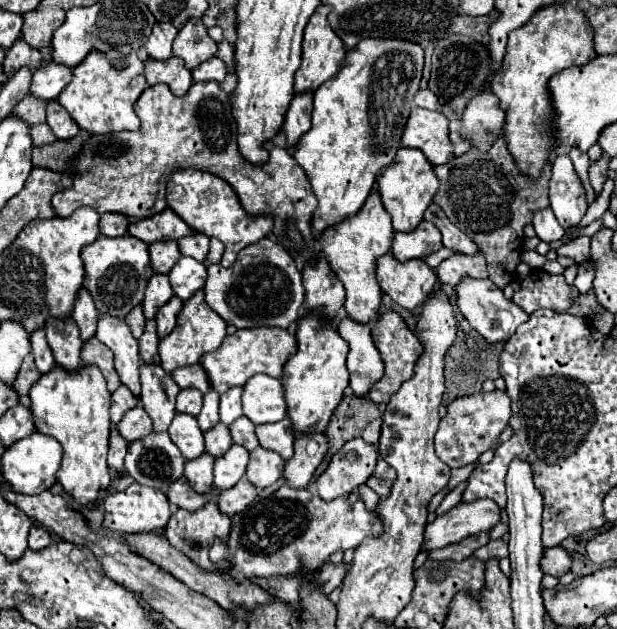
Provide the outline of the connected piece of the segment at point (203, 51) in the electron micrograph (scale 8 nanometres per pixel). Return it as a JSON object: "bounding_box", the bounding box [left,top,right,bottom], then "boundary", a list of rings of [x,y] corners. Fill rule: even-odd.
{"bounding_box":[174,18,218,70],"boundary":[[[192,18],[192,22],[186,22],[174,40],[174,56],[182,58],[188,70],[216,56],[216,52],[218,44],[208,36],[202,18]]]}

